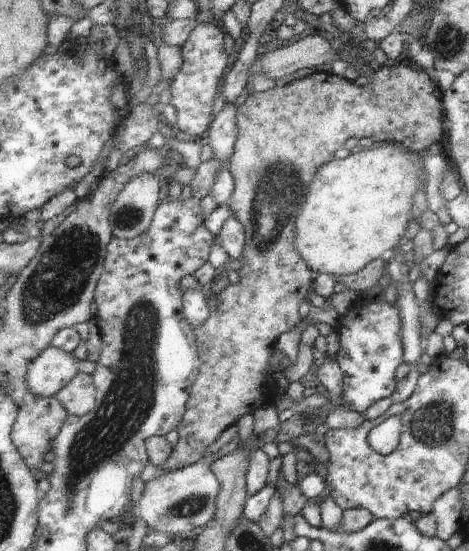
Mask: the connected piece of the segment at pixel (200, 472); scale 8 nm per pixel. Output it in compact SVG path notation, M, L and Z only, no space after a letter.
M204 457L145 482L141 498L133 503L133 516L145 520L157 532L171 534L187 534L199 526L209 524L217 510L220 486L211 465Z

